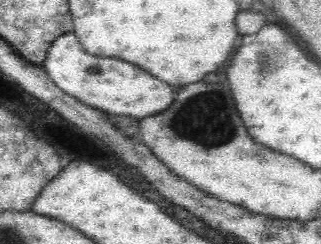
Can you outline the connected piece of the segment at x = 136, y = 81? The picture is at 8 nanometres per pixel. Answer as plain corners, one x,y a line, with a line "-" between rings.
72,33
68,35
60,35
56,41
52,41
50,49
46,55
46,59
42,63
46,72
50,76
50,79
64,92
72,97
75,97
77,101
80,101
86,105
100,111
106,111
105,115
111,114
112,116
128,115
128,117
134,117
134,119
142,119
148,115
156,115
156,113
162,113
166,111
172,101
174,101
174,91
170,85
158,81
154,75
146,73
144,69
136,67
136,65
130,65
130,63
124,63
120,59
112,59
114,63
108,65
108,59
106,59
106,69
98,69
98,63
104,61
104,59
96,59
94,55
88,55
82,51
78,38
74,37

